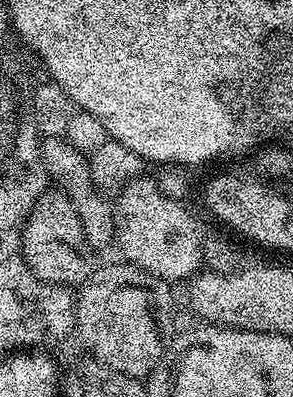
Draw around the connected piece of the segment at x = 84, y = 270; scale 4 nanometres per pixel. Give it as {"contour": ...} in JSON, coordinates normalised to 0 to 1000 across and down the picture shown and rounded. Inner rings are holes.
{"contour":[[[188,476],[154,481],[143,496],[130,496],[116,526],[102,526],[68,627],[82,635],[89,668],[150,713],[256,725],[287,713],[321,680],[321,625],[294,607],[294,587],[280,587],[266,537],[253,537],[253,516],[225,506],[218,489]]]}

